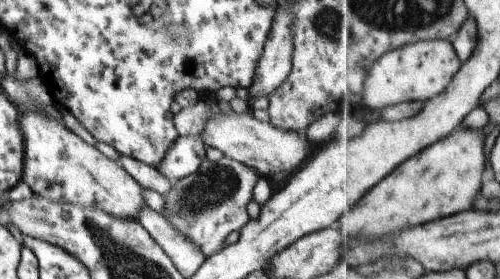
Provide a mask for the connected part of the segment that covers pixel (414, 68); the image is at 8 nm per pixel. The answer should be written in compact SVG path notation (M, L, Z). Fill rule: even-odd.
M450 39L421 41L395 49L381 60L378 60L378 63L373 67L373 71L369 73L369 79L365 85L366 108L374 112L382 112L387 107L405 104L406 102L426 103L436 96L442 95L456 79L458 72L461 72L462 68L462 60Z

